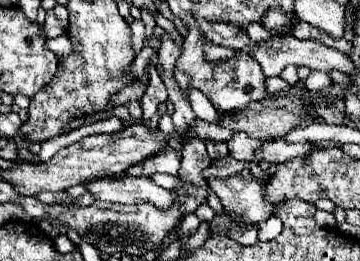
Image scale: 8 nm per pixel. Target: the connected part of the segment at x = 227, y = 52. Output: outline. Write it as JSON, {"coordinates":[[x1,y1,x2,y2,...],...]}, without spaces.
{"coordinates":[[207,41,204,52,205,59,209,61,230,59,235,57,236,54,237,50,221,45,216,45,211,41]]}

